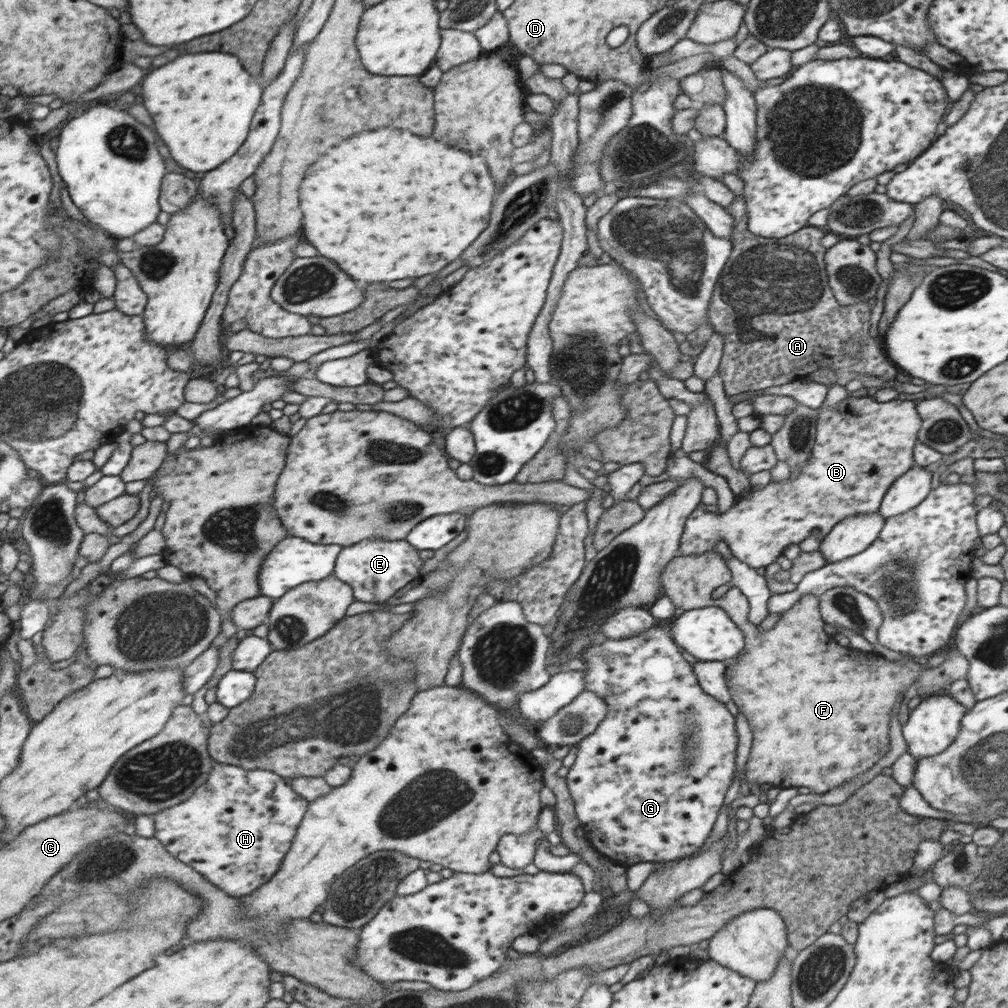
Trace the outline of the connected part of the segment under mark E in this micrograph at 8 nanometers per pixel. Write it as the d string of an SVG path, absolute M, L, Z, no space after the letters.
M381 539L361 540L361 543L343 548L336 563L334 574L352 586L356 600L364 603L385 603L401 588L411 582L421 568L417 550L406 540L383 541Z

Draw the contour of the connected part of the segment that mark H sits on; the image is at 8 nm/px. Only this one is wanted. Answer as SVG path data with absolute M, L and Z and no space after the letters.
M218 763L212 768L208 782L199 787L189 800L175 807L162 810L154 815L156 818L157 829L156 837L165 844L168 851L172 853L173 856L176 856L179 860L185 862L185 864L192 865L192 867L201 872L208 881L216 884L224 891L227 891L229 896L237 897L239 899L253 894L279 872L280 868L283 866L285 856L288 855L288 852L292 848L292 842L296 839L298 828L301 826L309 806L309 801L303 798L300 793L292 787L289 780L282 775L273 772L272 769L247 769L241 765Z

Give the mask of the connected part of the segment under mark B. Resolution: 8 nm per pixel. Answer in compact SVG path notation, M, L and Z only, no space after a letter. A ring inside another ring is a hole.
M847 396L842 403L837 404L835 410L822 411L820 418L817 420L816 434L814 443L812 444L811 454L809 455L808 462L802 467L801 472L793 478L793 480L784 482L773 482L770 480L759 491L752 491L746 493L742 499L735 500L731 507L725 512L716 515L714 512L708 512L704 509L704 504L701 504L701 508L696 508L696 511L691 512L689 516L689 524L685 524L685 540L681 540L681 556L692 556L704 554L707 551L712 551L715 543L722 540L729 550L731 555L739 562L749 566L751 569L757 569L759 567L766 567L775 561L775 558L782 554L783 548L788 544L799 544L809 537L815 537L818 541L824 539L826 535L831 531L833 526L841 523L841 520L848 519L849 516L871 514L876 512L880 508L880 504L886 494L888 488L893 482L904 472L907 472L911 467L915 466L914 451L916 443L919 441L919 430L922 424L920 415L916 412L915 401L904 400L890 400L889 402L875 402L871 397L852 397Z

